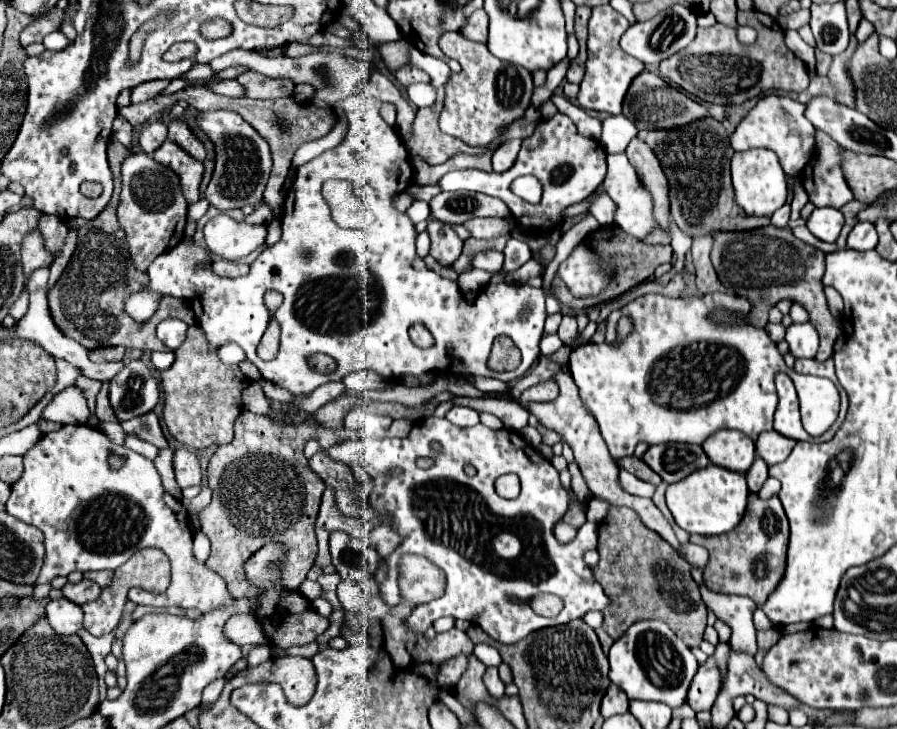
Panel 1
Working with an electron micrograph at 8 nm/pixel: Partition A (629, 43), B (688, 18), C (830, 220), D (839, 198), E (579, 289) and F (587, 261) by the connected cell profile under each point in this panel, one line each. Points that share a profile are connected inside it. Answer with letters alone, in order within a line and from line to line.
A B
C
D
E F

